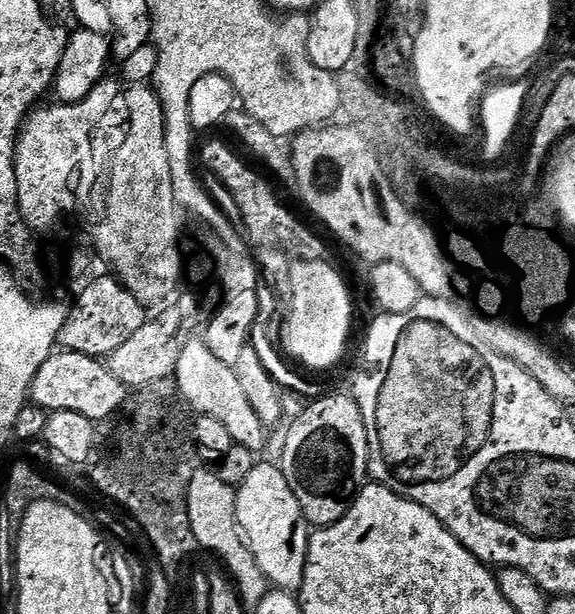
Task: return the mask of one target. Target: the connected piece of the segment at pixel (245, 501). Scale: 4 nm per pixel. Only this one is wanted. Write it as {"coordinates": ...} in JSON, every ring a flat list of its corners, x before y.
{"coordinates":[[257,463,254,471,236,489,236,522,244,535,258,567,275,588,285,591,299,590,304,578,310,526,304,519,304,512,286,483,286,475,279,464]]}

